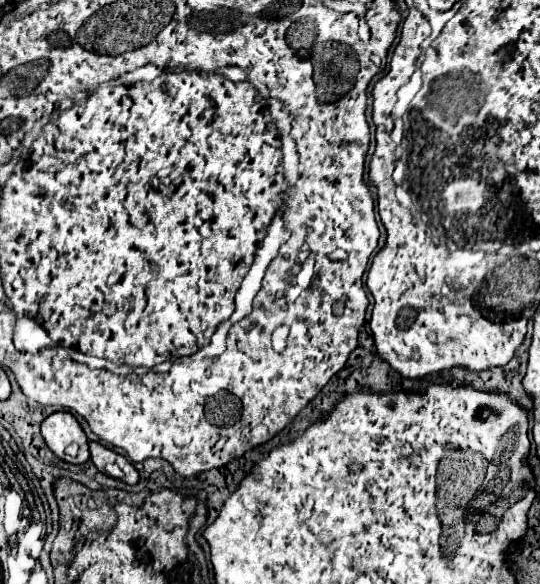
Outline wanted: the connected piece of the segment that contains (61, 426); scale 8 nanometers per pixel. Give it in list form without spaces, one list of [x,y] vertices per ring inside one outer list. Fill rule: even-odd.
[[[54,412],[42,422],[42,436],[48,444],[48,448],[62,460],[72,462],[72,464],[82,464],[90,458],[88,452],[88,438],[70,412]],[[70,444],[78,444],[78,454],[68,456],[64,450]]]

